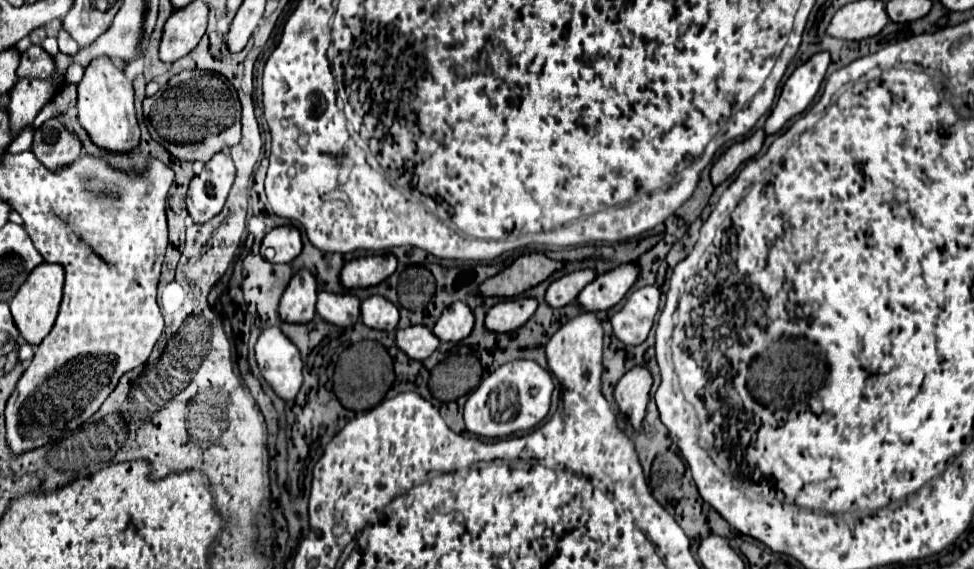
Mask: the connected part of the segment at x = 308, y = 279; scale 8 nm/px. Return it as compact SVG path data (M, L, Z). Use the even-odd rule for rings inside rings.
M299 270L279 302L279 318L289 324L307 324L315 316L317 282L307 270Z

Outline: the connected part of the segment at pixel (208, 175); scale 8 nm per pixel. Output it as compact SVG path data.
M215 154L201 170L193 176L187 190L187 212L195 224L205 224L223 210L227 194L235 178L235 166L229 154Z

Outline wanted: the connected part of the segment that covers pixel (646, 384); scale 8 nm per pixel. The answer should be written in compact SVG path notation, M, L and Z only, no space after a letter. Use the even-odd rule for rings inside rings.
M647 366L631 368L615 386L615 400L621 412L627 414L633 428L641 428L651 386L653 386L653 376L647 370Z

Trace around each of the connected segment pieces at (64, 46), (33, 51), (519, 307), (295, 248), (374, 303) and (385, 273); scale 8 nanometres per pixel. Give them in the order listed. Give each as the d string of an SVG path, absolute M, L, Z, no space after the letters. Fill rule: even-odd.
M61 26L61 30L59 30L57 40L59 40L59 52L63 52L63 54L67 54L67 56L75 56L75 54L79 52L77 42L69 36L69 32L63 30L63 26Z
M29 46L19 60L17 68L19 78L41 78L51 80L55 76L55 62L53 56L47 54L41 46Z
M515 298L495 304L485 316L485 328L489 332L513 332L521 328L537 308L535 298Z
M279 226L265 236L263 248L275 250L275 258L273 258L275 264L287 264L293 258L297 258L301 252L299 230L295 226Z
M369 296L361 304L361 322L375 330L395 330L399 322L399 310L383 296Z
M393 254L387 256L367 256L357 258L345 264L341 270L341 284L343 288L367 288L377 286L387 280L397 268L397 258Z

